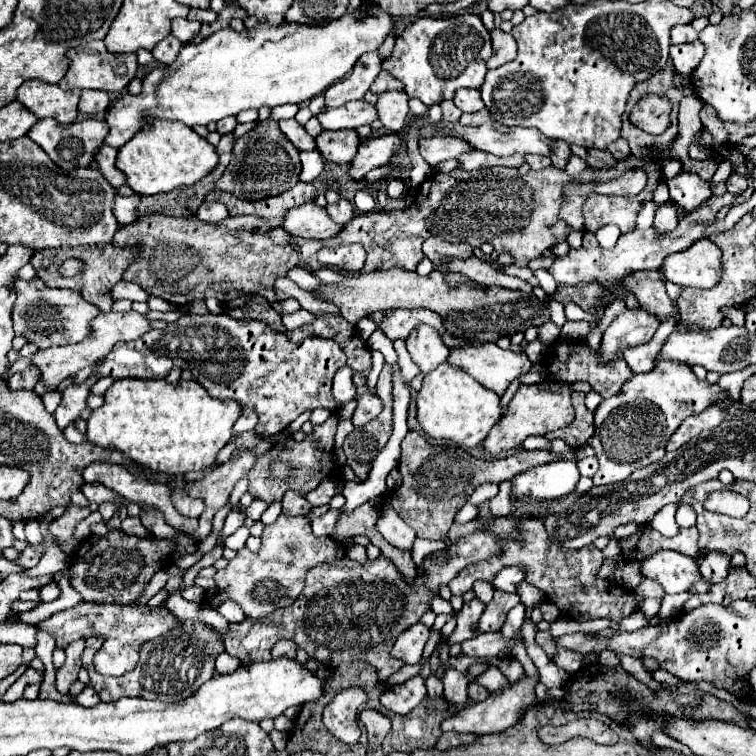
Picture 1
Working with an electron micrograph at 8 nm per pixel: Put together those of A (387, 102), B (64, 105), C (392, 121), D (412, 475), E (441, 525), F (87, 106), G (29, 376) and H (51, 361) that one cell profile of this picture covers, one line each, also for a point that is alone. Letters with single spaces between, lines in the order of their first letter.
A C
B
D E
F
G
H

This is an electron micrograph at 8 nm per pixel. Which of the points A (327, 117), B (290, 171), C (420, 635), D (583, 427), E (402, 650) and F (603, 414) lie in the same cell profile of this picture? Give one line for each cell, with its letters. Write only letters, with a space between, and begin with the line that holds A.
A
B
C E
D
F

